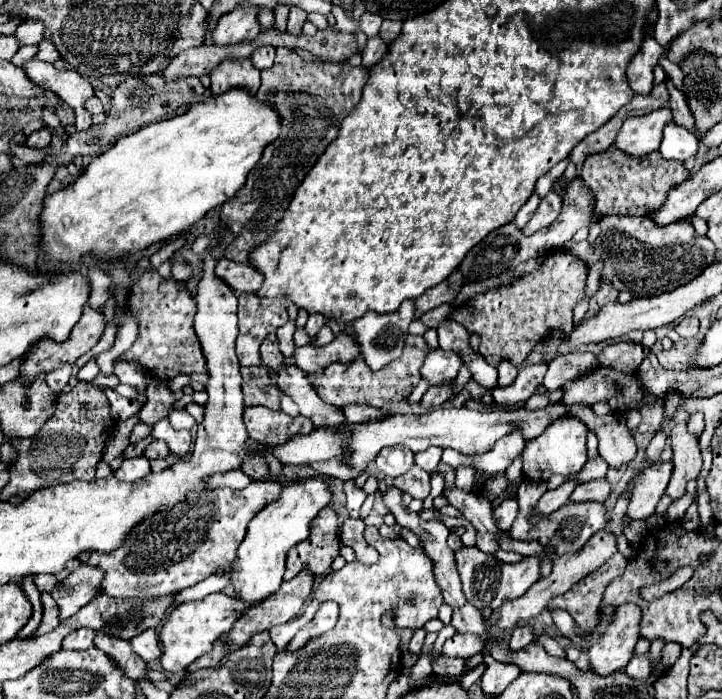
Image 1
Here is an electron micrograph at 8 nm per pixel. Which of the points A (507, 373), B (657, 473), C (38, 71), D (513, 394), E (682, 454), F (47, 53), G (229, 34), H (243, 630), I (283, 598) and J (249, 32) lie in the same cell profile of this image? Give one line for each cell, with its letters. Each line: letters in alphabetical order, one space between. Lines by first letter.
A
B
C
D
E
F
G J
H I

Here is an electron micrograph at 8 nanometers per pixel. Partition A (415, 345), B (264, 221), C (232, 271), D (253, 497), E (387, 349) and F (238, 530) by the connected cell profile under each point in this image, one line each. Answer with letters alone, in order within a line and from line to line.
A
B
C
D F
E

